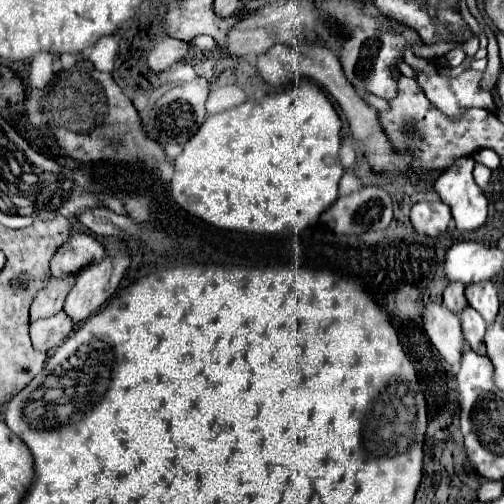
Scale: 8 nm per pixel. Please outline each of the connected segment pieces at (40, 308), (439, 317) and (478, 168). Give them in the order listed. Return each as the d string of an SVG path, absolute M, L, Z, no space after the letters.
M68 274L64 278L50 276L50 280L46 282L46 286L42 290L38 290L38 294L30 306L30 320L48 318L48 316L60 312L64 306L66 294L72 288L72 282L74 282L72 274Z
M428 302L422 312L424 330L448 364L458 364L464 348L464 338L460 334L460 318L452 314L444 304Z
M476 164L476 166L474 166L474 180L476 180L476 184L478 184L482 190L488 190L490 180L492 180L492 170L486 168L486 166L482 166L482 164Z

